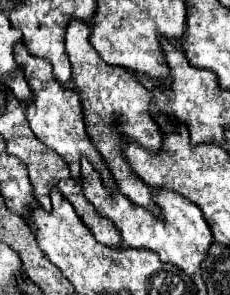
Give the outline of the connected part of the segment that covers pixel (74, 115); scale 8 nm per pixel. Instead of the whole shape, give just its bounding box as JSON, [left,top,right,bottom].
[16,44,118,190]

